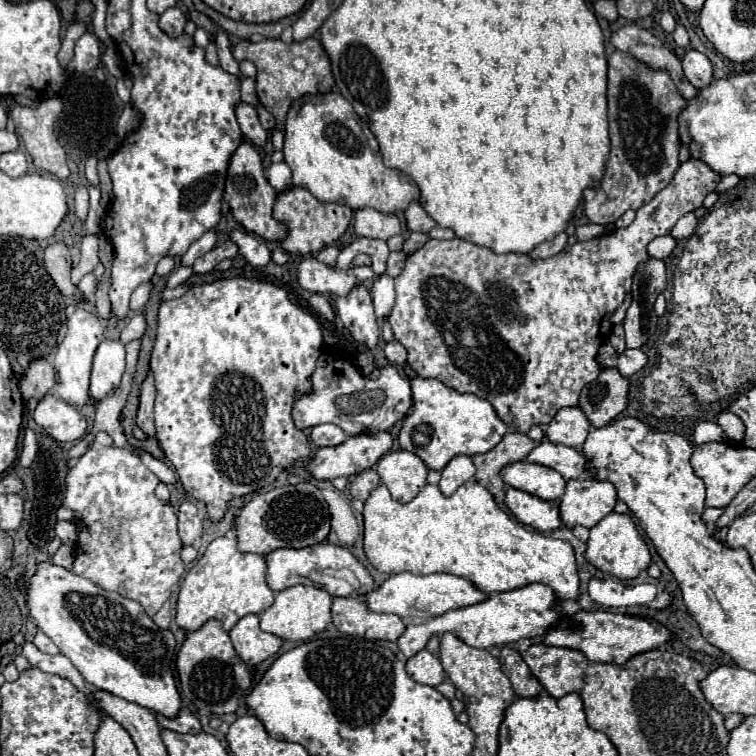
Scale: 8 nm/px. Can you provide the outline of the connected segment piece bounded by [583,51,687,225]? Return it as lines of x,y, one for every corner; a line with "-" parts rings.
623,51
609,57
609,137
611,155
599,189
585,191
585,215
591,223
611,225
627,209
637,211
665,189
679,167
679,113
687,101
671,81
669,71
653,71

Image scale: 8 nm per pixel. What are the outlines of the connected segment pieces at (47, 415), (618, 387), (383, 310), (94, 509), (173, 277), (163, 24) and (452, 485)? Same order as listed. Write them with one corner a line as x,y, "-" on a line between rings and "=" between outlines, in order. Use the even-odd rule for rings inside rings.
47,393
33,411
35,423
55,441
77,441
87,431
85,417
63,399
=
603,369
601,375
585,385
579,395
579,409
593,427
605,427
627,405
629,381
615,369
=
379,275
373,285
371,285
371,297
373,297
373,307
375,307
375,317
385,319
395,303
395,289
393,289
393,279
389,275
=
99,431
89,449
69,469
65,477
63,507
75,511
77,547
71,571
75,575
91,579
105,591
117,591
119,595
139,601
149,617
153,617
161,605
171,597
171,589
179,583
185,563
181,561
183,543
177,535
177,515
171,503
155,497
159,477
151,473
141,459
127,447
115,447
113,439
=
177,267
177,269
167,277
167,285
165,285
165,287
177,287
177,285
181,285
183,281
187,281
191,275
193,275
191,267
=
171,7
159,17
159,27
169,37
179,37
183,33
185,23
187,23
187,17
181,13
179,7
=
457,455
449,461
449,465
441,471
441,481
439,481
439,489
445,497
449,497
451,493
455,493
463,483
467,483
471,477
475,475
475,465
471,461
471,457
467,455

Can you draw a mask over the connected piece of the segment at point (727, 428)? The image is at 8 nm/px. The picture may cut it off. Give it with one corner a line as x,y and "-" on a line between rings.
729,411
721,413
719,419
717,419
717,423
721,425
721,429
725,431
725,435
731,441
735,441
735,443
743,441
743,437
745,437
745,425
743,425
743,421
735,413
729,413

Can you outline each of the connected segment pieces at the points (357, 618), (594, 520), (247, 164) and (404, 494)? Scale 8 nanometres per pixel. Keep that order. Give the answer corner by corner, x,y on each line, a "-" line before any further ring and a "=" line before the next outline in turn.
337,597
331,605
333,625
347,635
365,639
397,641
403,633
403,621
397,615
381,615
367,609
363,597
=
571,479
559,501
559,517
565,527
583,525
591,529
613,511
617,491
609,481
=
243,141
235,153
229,159
229,167
227,167
227,179
225,179
225,191
223,191
223,199
229,203
233,217
251,233
255,233
257,237
263,237
267,241
279,241
287,235
287,227
279,221
273,219
271,211
273,211
273,203
275,203
275,195
277,191
269,185
269,181
263,175
263,165
261,165
261,157
257,155
257,149
=
387,453
381,457
375,469
381,481
387,485
391,497
399,503
409,503
425,487
427,467
415,453

